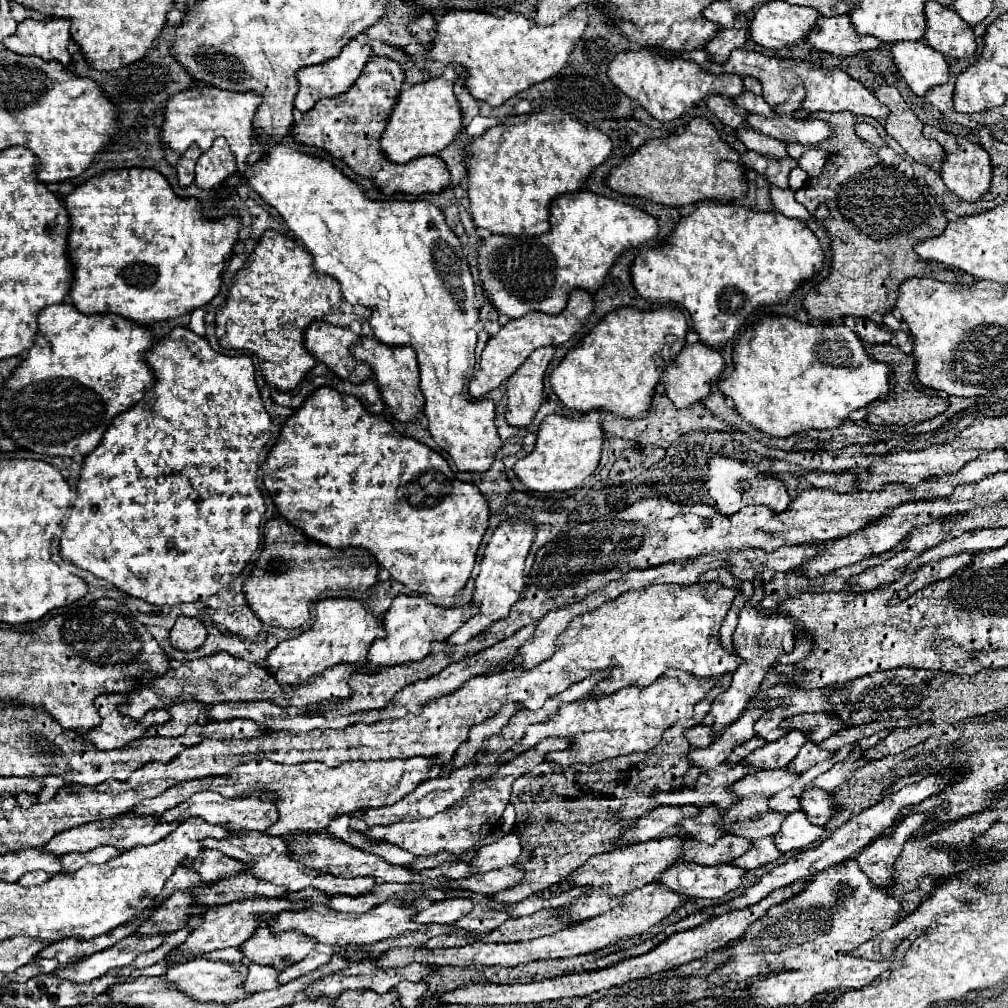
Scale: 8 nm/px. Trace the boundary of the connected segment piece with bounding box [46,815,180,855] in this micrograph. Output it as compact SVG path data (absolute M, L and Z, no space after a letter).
M126 815L126 817L116 817L116 819L106 819L106 821L94 821L90 825L82 825L82 827L74 827L74 829L66 829L62 833L58 833L58 837L52 837L50 843L46 843L46 851L50 853L56 853L56 855L64 855L64 853L86 853L86 851L92 851L100 845L112 845L116 849L132 849L132 847L138 847L138 845L148 845L148 843L156 843L160 841L164 835L172 833L176 829L176 821L168 823L168 821L156 821L154 817L150 817L150 821L146 823L144 819L136 819L132 815Z

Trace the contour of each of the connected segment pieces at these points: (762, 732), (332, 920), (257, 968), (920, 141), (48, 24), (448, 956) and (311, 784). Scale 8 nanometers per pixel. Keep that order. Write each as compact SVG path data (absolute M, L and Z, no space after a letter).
M772 709L770 713L766 713L766 715L762 715L758 721L756 721L756 725L754 725L754 731L756 731L756 737L760 737L760 739L764 739L764 741L778 741L778 737L782 737L786 731L784 729L780 729L778 725L780 725L780 721L784 719L782 717L784 715L784 709Z
M386 901L378 907L372 907L366 913L338 913L332 911L326 905L314 905L312 909L306 911L282 911L276 921L270 923L270 929L274 933L280 931L300 931L308 937L314 937L318 943L326 945L326 947L334 947L334 945L372 945L376 941L382 939L390 939L390 937L400 937L402 933L426 933L428 925L420 925L414 921L414 915L418 911L410 909L410 907L400 907L398 901Z
M250 963L248 965L248 977L244 981L244 989L250 993L258 993L258 991L268 991L268 989L276 989L278 983L278 975L280 971L274 969L272 965L256 965Z
M882 85L878 91L874 91L880 103L884 103L890 109L890 115L884 119L886 133L900 143L900 147L922 165L928 165L930 169L938 171L944 161L944 151L940 143L930 141L922 135L922 123L914 115L914 111L904 103L896 87Z
M24 19L14 35L6 37L4 47L18 55L36 55L44 61L58 61L64 67L70 63L68 53L70 21L66 19Z
M646 885L642 889L630 891L622 899L618 899L620 905L612 907L606 913L600 913L594 919L580 921L572 927L566 927L562 931L556 931L554 935L544 935L538 939L530 941L518 941L518 943L488 943L488 941L476 941L464 947L454 947L454 949L428 949L424 943L422 945L408 945L408 947L398 947L390 949L386 957L378 957L376 965L378 967L404 967L408 963L426 963L426 965L460 965L460 967L470 967L470 965L502 965L502 967L516 967L522 963L530 961L544 961L544 959L558 959L558 957L572 957L580 953L590 953L602 947L608 947L610 943L616 943L618 939L626 937L636 937L648 927L660 923L664 917L668 917L672 911L676 911L678 905L684 903L684 895L672 893L664 885Z
M412 757L406 761L348 761L340 767L326 767L322 763L300 763L300 765L280 765L272 761L248 761L242 763L230 773L222 777L204 777L186 781L182 785L174 785L174 789L166 789L166 793L150 799L140 801L132 813L138 817L148 815L162 815L164 811L172 809L174 805L180 805L188 797L192 797L198 791L216 791L224 797L242 797L250 791L260 793L272 793L274 805L278 809L278 821L266 829L266 835L272 837L284 837L294 831L306 831L306 833L322 833L326 825L338 817L346 815L358 809L376 809L382 805L394 805L400 801L406 793L414 791L424 779L428 779L435 759L426 757Z

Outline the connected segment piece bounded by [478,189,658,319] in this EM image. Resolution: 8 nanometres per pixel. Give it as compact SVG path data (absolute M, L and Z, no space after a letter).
M586 189L578 193L566 193L552 201L550 205L550 231L538 237L508 237L508 235L490 235L478 245L478 275L480 285L486 293L486 299L494 305L500 315L518 319L524 313L542 311L548 315L558 315L566 307L566 297L572 289L596 291L608 269L620 257L622 251L638 247L658 235L658 223L652 215L640 211L634 205L626 205L616 199L608 199Z

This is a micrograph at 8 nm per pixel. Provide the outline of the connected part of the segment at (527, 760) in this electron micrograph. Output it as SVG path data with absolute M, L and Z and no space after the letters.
M547 738L540 741L536 747L528 749L526 753L520 753L510 763L500 765L498 772L492 775L488 781L474 785L466 793L466 797L462 797L462 801L456 801L452 807L448 807L446 811L442 811L434 817L400 821L400 823L394 823L394 825L388 825L388 827L368 827L364 821L352 821L350 831L366 835L370 843L388 841L392 845L398 845L400 849L412 853L414 857L432 857L432 855L438 855L442 851L448 851L448 853L452 853L460 859L468 851L474 851L476 845L498 825L502 811L508 805L508 797L510 797L512 783L514 783L516 775L520 777L520 775L528 773L530 769L534 769L534 765L544 761L546 753L564 750L568 746L568 739Z

